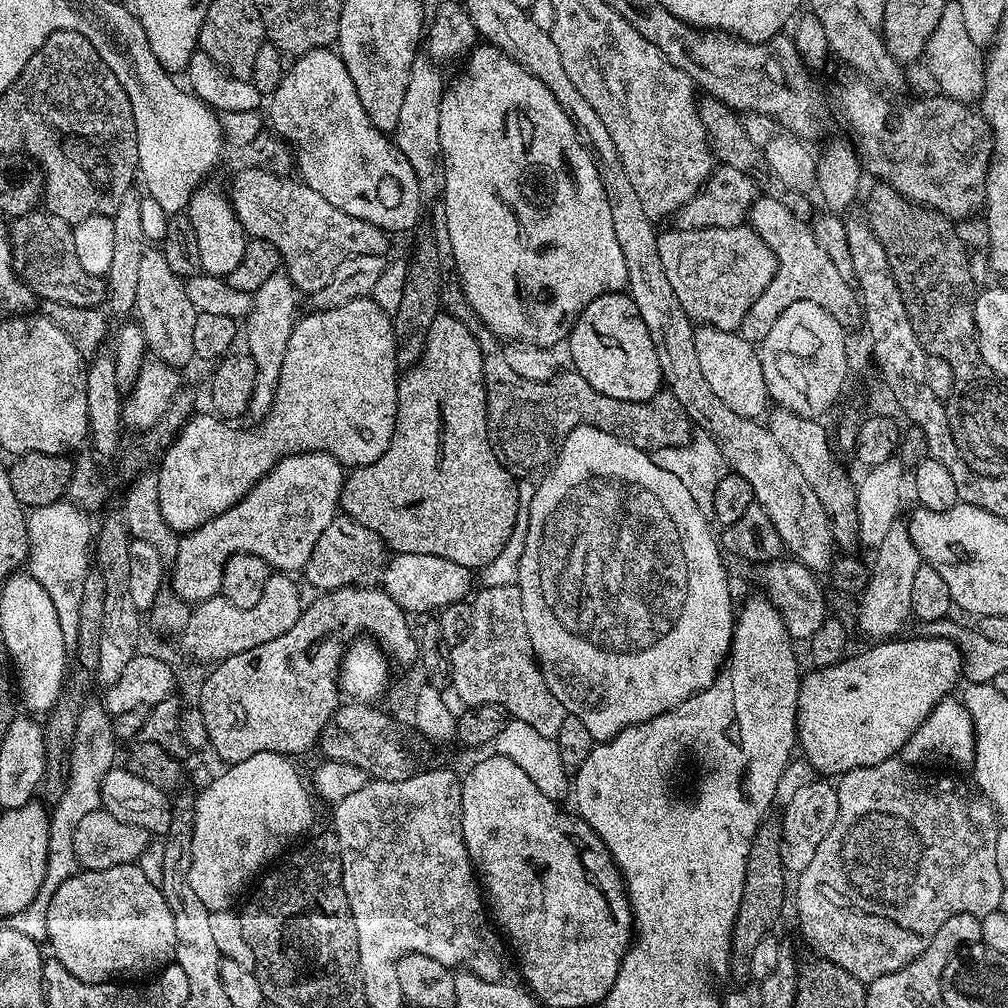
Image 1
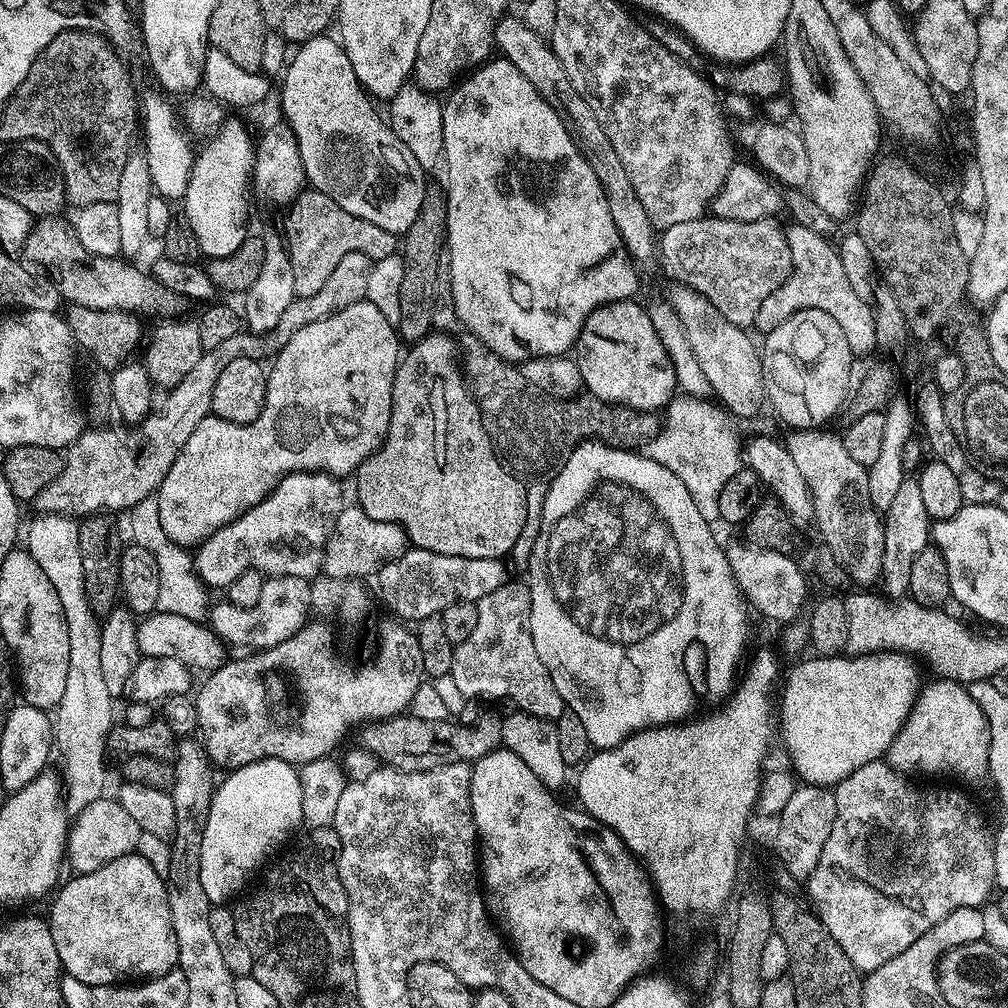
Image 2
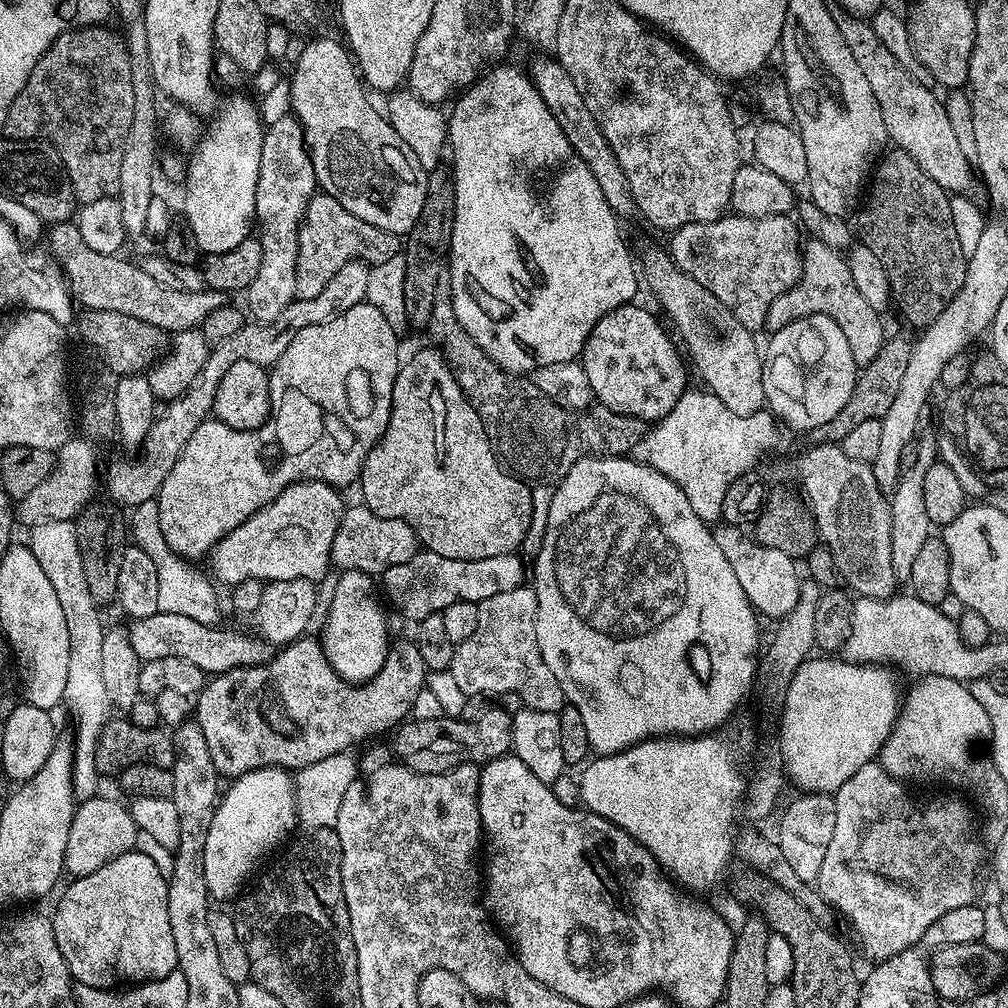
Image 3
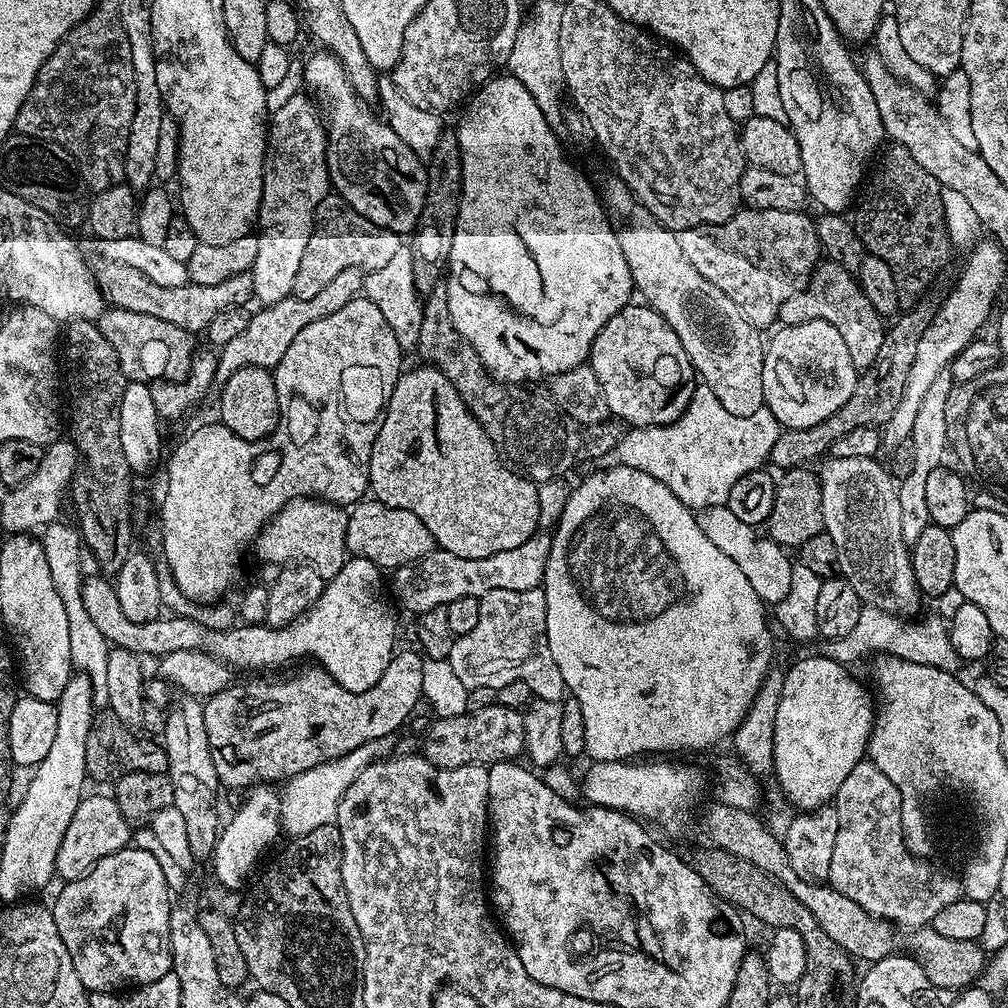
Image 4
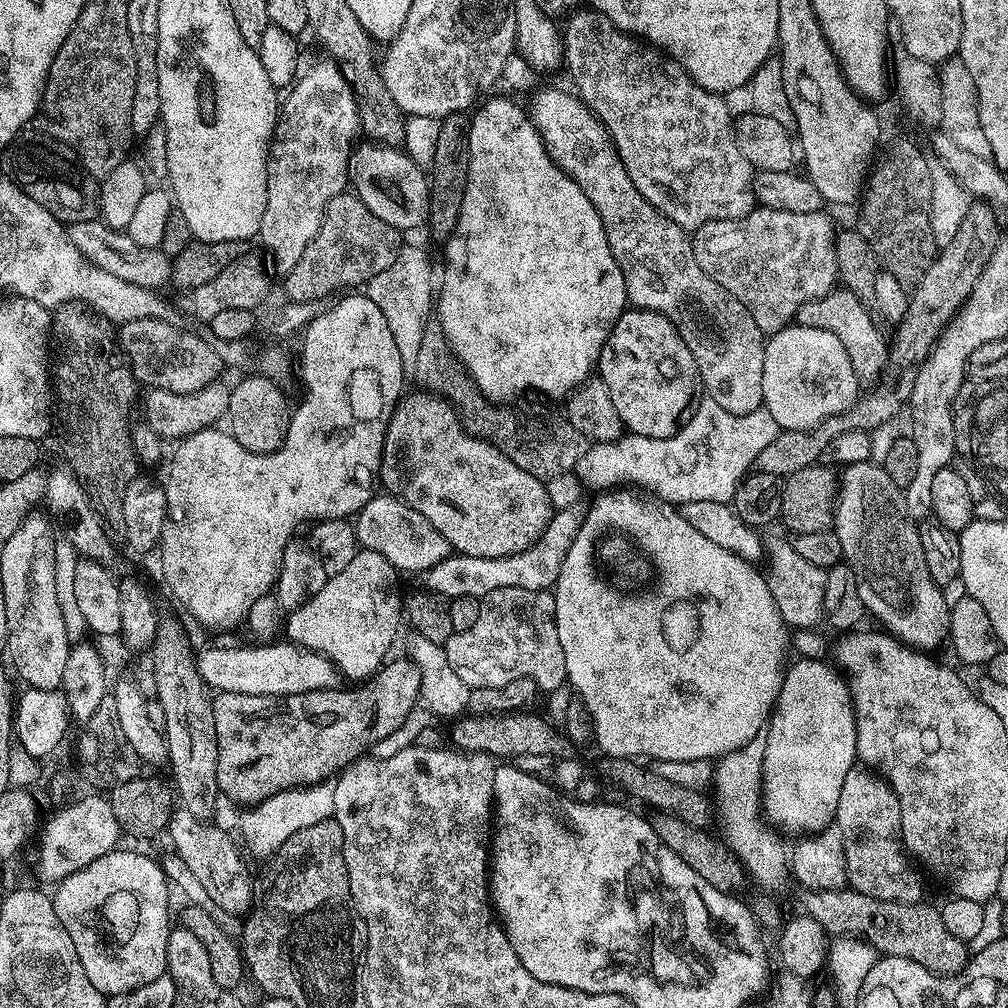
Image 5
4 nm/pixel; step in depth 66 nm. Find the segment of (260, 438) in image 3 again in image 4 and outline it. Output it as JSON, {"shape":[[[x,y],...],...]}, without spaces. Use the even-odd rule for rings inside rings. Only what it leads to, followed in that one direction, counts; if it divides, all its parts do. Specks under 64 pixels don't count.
{"shape":[[[357,298],[346,302],[342,310],[334,310],[334,314],[326,314],[326,318],[318,318],[318,322],[310,322],[290,342],[286,354],[282,354],[282,362],[278,362],[274,369],[276,389],[278,390],[278,406],[280,407],[280,425],[266,440],[243,440],[219,422],[204,424],[197,432],[192,432],[172,452],[168,460],[168,489],[164,492],[164,501],[160,504],[160,540],[164,543],[163,563],[170,566],[170,574],[174,582],[178,582],[178,590],[186,594],[186,598],[195,600],[198,604],[215,605],[232,588],[232,583],[240,576],[240,551],[251,545],[256,537],[263,532],[265,526],[279,516],[291,500],[301,498],[315,498],[324,500],[328,504],[341,506],[355,506],[369,495],[368,463],[370,450],[374,438],[378,438],[378,430],[382,430],[382,422],[386,414],[386,406],[390,402],[390,394],[398,382],[402,371],[400,365],[402,350],[398,346],[398,338],[394,338],[394,330],[390,330],[386,318],[382,318],[382,310],[374,306],[366,298]]]}

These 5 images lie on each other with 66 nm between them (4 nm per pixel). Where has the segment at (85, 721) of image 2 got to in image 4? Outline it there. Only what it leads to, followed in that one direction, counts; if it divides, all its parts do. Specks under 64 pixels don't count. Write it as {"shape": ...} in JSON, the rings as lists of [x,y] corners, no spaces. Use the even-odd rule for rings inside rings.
{"shape":[[[57,522],[43,529],[39,537],[42,550],[46,550],[46,563],[50,566],[50,578],[54,578],[54,590],[58,590],[58,598],[62,598],[62,606],[66,609],[66,623],[70,626],[70,658],[72,667],[77,673],[90,678],[92,683],[92,702],[96,706],[104,706],[108,703],[106,694],[106,658],[110,651],[110,645],[102,636],[89,612],[82,602],[82,586],[86,577],[84,570],[84,556],[82,551],[82,536],[75,532],[65,522]]]}

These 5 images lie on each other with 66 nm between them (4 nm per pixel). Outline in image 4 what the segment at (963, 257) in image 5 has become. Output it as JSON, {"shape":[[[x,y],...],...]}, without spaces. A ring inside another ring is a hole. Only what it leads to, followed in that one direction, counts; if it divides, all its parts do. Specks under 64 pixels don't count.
{"shape":[[[924,304],[910,309],[905,316],[897,315],[887,325],[882,338],[882,350],[878,350],[878,358],[874,358],[872,365],[857,375],[856,393],[843,406],[838,406],[838,410],[834,410],[830,418],[822,418],[818,426],[784,428],[778,442],[774,442],[774,450],[770,457],[770,464],[773,464],[771,467],[787,470],[811,465],[811,460],[819,461],[825,454],[831,453],[834,442],[838,442],[838,438],[842,438],[848,432],[858,430],[858,426],[880,428],[886,422],[890,422],[898,402],[902,402],[902,390],[906,390],[906,378],[910,375],[910,366],[914,363],[918,342],[922,342],[922,334],[926,334],[926,326],[931,322],[933,315],[933,309],[928,309]]]}

